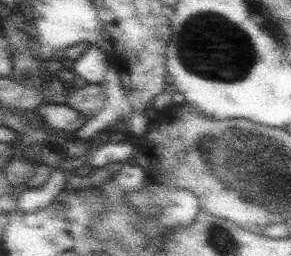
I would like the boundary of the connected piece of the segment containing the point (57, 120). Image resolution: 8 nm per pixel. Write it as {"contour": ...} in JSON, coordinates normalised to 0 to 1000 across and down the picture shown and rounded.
{"contour":[[[155,406],[127,422],[127,445],[141,453],[141,469],[168,492],[168,516],[258,516],[285,492],[285,477],[299,477],[306,461],[292,461],[285,445],[271,445],[265,430],[237,422],[230,406]]]}

